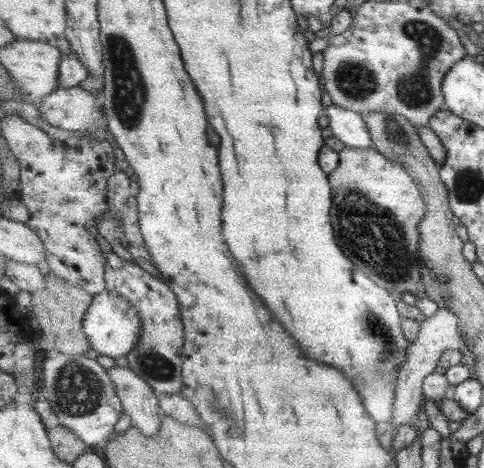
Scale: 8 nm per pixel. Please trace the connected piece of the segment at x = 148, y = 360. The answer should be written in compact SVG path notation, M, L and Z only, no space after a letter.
M112 251L107 257L107 290L130 299L143 319L143 330L136 350L126 355L128 366L136 371L158 396L180 393L183 388L183 355L186 334L179 297L162 279L154 278L134 261L123 259Z

